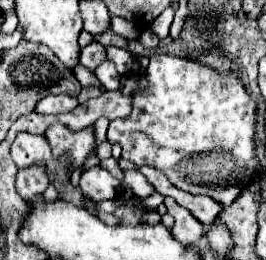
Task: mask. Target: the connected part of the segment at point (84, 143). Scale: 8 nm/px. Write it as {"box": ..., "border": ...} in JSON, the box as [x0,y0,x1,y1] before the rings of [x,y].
{"box":[45,124,95,168],"border":[[[53,124],[47,132],[45,132],[47,140],[53,146],[53,154],[71,154],[73,158],[73,168],[81,166],[85,162],[85,158],[89,156],[95,138],[93,138],[93,126],[79,130],[79,132],[71,132],[67,130],[63,124]]]}

